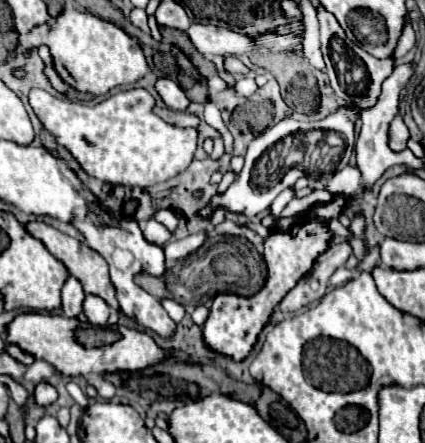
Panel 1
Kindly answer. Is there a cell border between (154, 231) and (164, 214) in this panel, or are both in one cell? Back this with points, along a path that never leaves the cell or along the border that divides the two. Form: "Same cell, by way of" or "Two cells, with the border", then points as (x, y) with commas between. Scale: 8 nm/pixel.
Two cells, with the border (154, 218), (157, 221), (159, 221), (159, 223), (162, 223), (174, 235)

